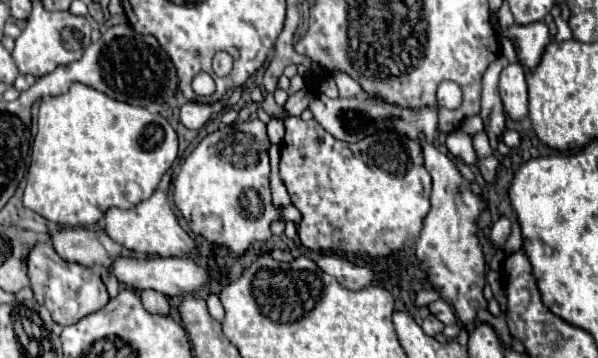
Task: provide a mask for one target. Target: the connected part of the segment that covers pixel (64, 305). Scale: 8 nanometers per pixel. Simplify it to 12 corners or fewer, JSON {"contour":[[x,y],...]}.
{"contour":[[48,242],[28,256],[36,300],[60,326],[104,308],[92,268]]}

